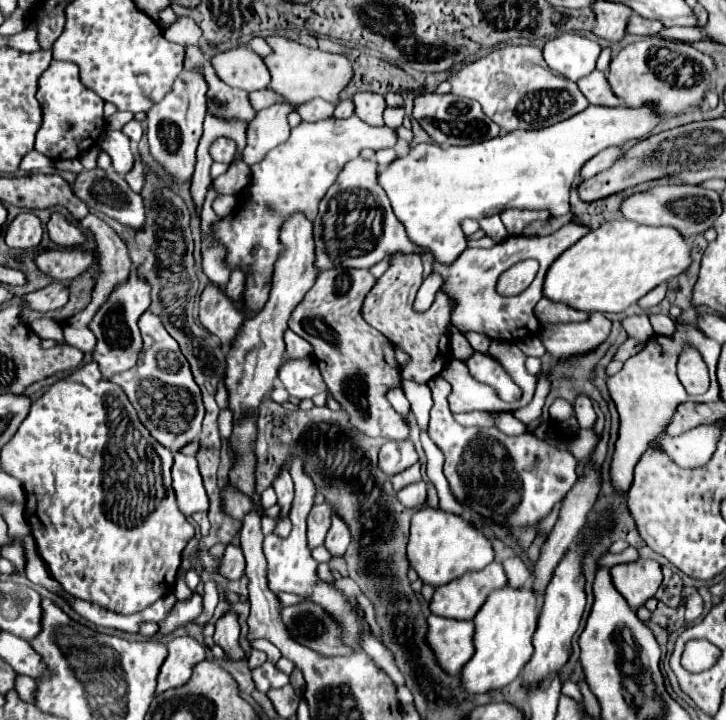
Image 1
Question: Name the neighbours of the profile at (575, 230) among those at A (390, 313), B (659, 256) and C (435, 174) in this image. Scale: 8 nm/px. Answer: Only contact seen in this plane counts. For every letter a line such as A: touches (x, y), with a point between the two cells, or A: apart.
A: touches (446, 295)
B: touches (556, 258)
C: touches (451, 261)

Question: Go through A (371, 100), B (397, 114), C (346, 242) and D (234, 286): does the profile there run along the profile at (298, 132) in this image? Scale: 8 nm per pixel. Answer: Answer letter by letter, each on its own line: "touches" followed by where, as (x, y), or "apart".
A: touches (366, 122)
B: touches (390, 127)
C: touches (330, 186)
D: touches (244, 279)

